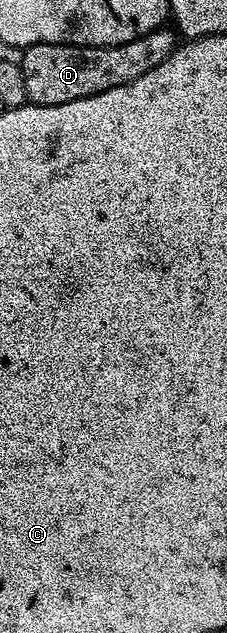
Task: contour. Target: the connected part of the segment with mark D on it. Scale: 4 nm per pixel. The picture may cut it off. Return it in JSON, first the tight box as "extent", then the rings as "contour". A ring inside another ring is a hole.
{"extent":[19,26,177,106],"contour":[[[165,26],[142,38],[134,38],[134,42],[109,48],[83,48],[77,44],[35,44],[23,49],[24,57],[19,65],[26,82],[28,100],[42,106],[58,106],[78,98],[102,94],[106,90],[114,90],[114,86],[126,86],[126,82],[142,78],[142,74],[152,72],[154,66],[166,62],[168,55],[177,46],[177,33]]]}

